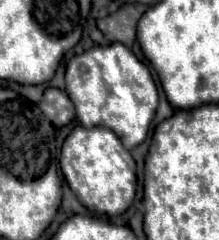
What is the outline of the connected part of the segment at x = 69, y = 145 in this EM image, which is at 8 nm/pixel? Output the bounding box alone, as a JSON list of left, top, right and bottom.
[60,125,136,215]

